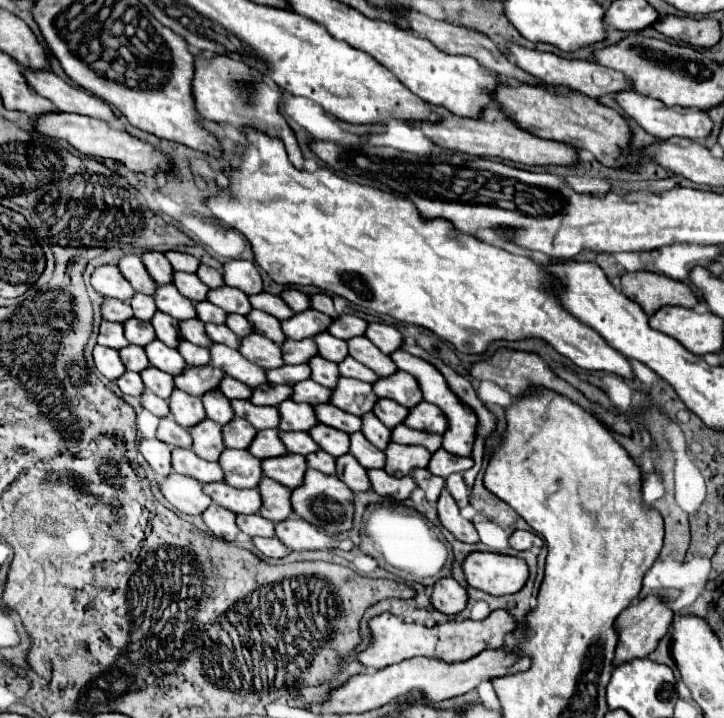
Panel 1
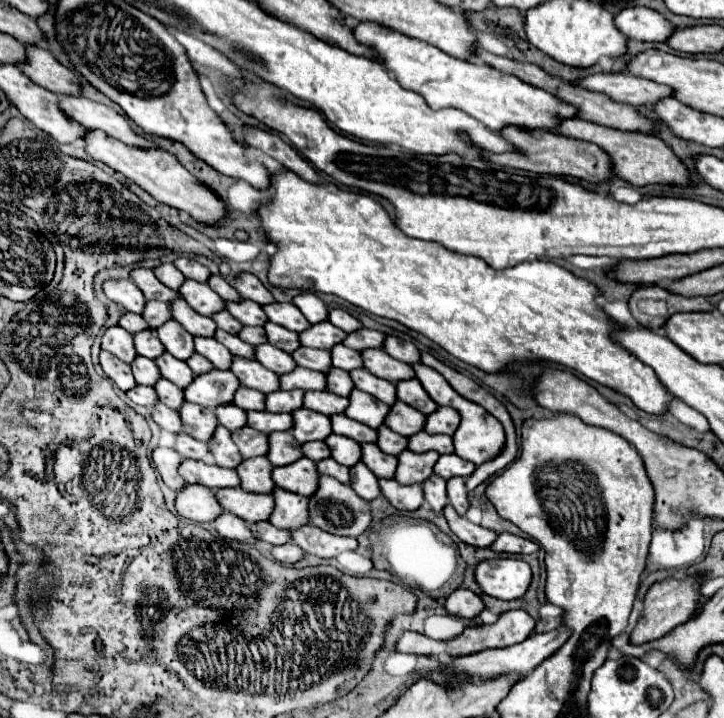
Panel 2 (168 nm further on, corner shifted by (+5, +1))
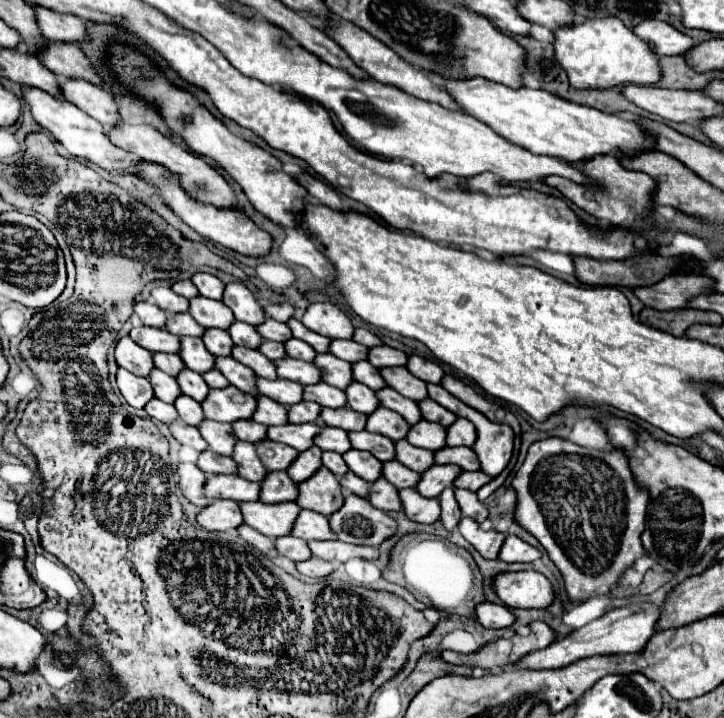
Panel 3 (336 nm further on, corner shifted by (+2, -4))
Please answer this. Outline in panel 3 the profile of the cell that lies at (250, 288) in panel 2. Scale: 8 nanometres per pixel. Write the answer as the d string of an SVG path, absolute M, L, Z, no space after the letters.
M269 304L269 306L263 306L263 310L265 310L267 316L271 316L271 318L275 318L279 322L287 322L289 316L295 314L291 304Z

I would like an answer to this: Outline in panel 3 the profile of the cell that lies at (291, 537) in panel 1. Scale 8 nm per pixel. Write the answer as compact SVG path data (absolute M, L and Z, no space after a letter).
M323 540L323 542L307 542L309 550L313 556L327 560L327 562L347 562L351 558L365 558L365 560L375 560L379 556L377 548L373 546L355 546L355 544L345 544L339 540Z

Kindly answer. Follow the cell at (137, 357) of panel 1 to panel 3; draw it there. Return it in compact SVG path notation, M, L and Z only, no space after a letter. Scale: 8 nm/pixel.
M157 368L151 370L149 382L151 382L153 390L155 390L155 398L159 398L163 402L169 402L171 404L181 394L175 378L169 376L169 374L165 374L165 372L161 372L161 370L157 370Z

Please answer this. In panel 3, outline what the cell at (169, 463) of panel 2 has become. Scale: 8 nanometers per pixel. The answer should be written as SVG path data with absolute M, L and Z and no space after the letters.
M181 462L177 466L177 476L179 476L179 488L181 494L195 506L207 506L209 500L205 498L205 494L201 494L201 482L205 482L205 474L195 466L195 464L187 464Z

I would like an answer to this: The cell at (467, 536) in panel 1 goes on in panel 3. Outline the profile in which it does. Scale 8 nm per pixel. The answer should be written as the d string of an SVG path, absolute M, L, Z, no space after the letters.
M461 518L459 522L459 532L463 534L463 538L483 556L483 558L497 558L499 548L505 540L505 534L495 532L495 530L481 530L477 522L473 522L473 518Z

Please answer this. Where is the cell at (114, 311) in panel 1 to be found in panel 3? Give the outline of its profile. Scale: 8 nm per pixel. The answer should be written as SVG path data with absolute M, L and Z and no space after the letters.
M139 326L139 328L133 328L129 336L133 342L147 348L149 352L173 352L175 354L179 346L179 338L161 328Z

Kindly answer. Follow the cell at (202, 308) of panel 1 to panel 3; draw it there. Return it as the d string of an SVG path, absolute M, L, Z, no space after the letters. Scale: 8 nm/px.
M237 320L229 326L227 332L231 334L231 338L233 338L235 344L245 346L245 348L257 348L259 342L263 340L253 326L249 326L249 324L245 324L245 322L237 322Z

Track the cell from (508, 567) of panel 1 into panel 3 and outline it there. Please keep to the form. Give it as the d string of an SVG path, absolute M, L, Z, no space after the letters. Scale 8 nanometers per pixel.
M501 572L491 580L493 592L511 608L547 608L553 600L551 582L535 572Z

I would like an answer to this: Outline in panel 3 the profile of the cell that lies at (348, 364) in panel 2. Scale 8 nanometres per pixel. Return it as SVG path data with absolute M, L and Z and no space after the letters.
M361 360L361 362L353 362L351 364L353 368L353 378L365 386L369 386L371 390L379 390L381 386L385 386L385 380L381 378L379 370L375 366L371 366L367 360Z

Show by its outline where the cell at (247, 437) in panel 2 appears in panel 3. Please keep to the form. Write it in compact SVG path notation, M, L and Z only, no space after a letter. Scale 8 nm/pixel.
M267 438L255 444L255 452L267 470L285 470L285 466L289 466L289 462L293 462L293 458L299 454L291 446Z

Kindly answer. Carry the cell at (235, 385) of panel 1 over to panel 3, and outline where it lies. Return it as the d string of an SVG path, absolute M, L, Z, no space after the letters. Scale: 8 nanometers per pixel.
M257 396L257 408L253 412L253 420L265 426L277 426L277 424L287 424L285 418L285 406L279 402L273 402L267 396Z

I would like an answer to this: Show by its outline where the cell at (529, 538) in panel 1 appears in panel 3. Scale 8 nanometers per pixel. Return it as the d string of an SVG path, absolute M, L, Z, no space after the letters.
M507 536L499 552L503 562L535 562L537 558L541 558L541 552L517 536Z

